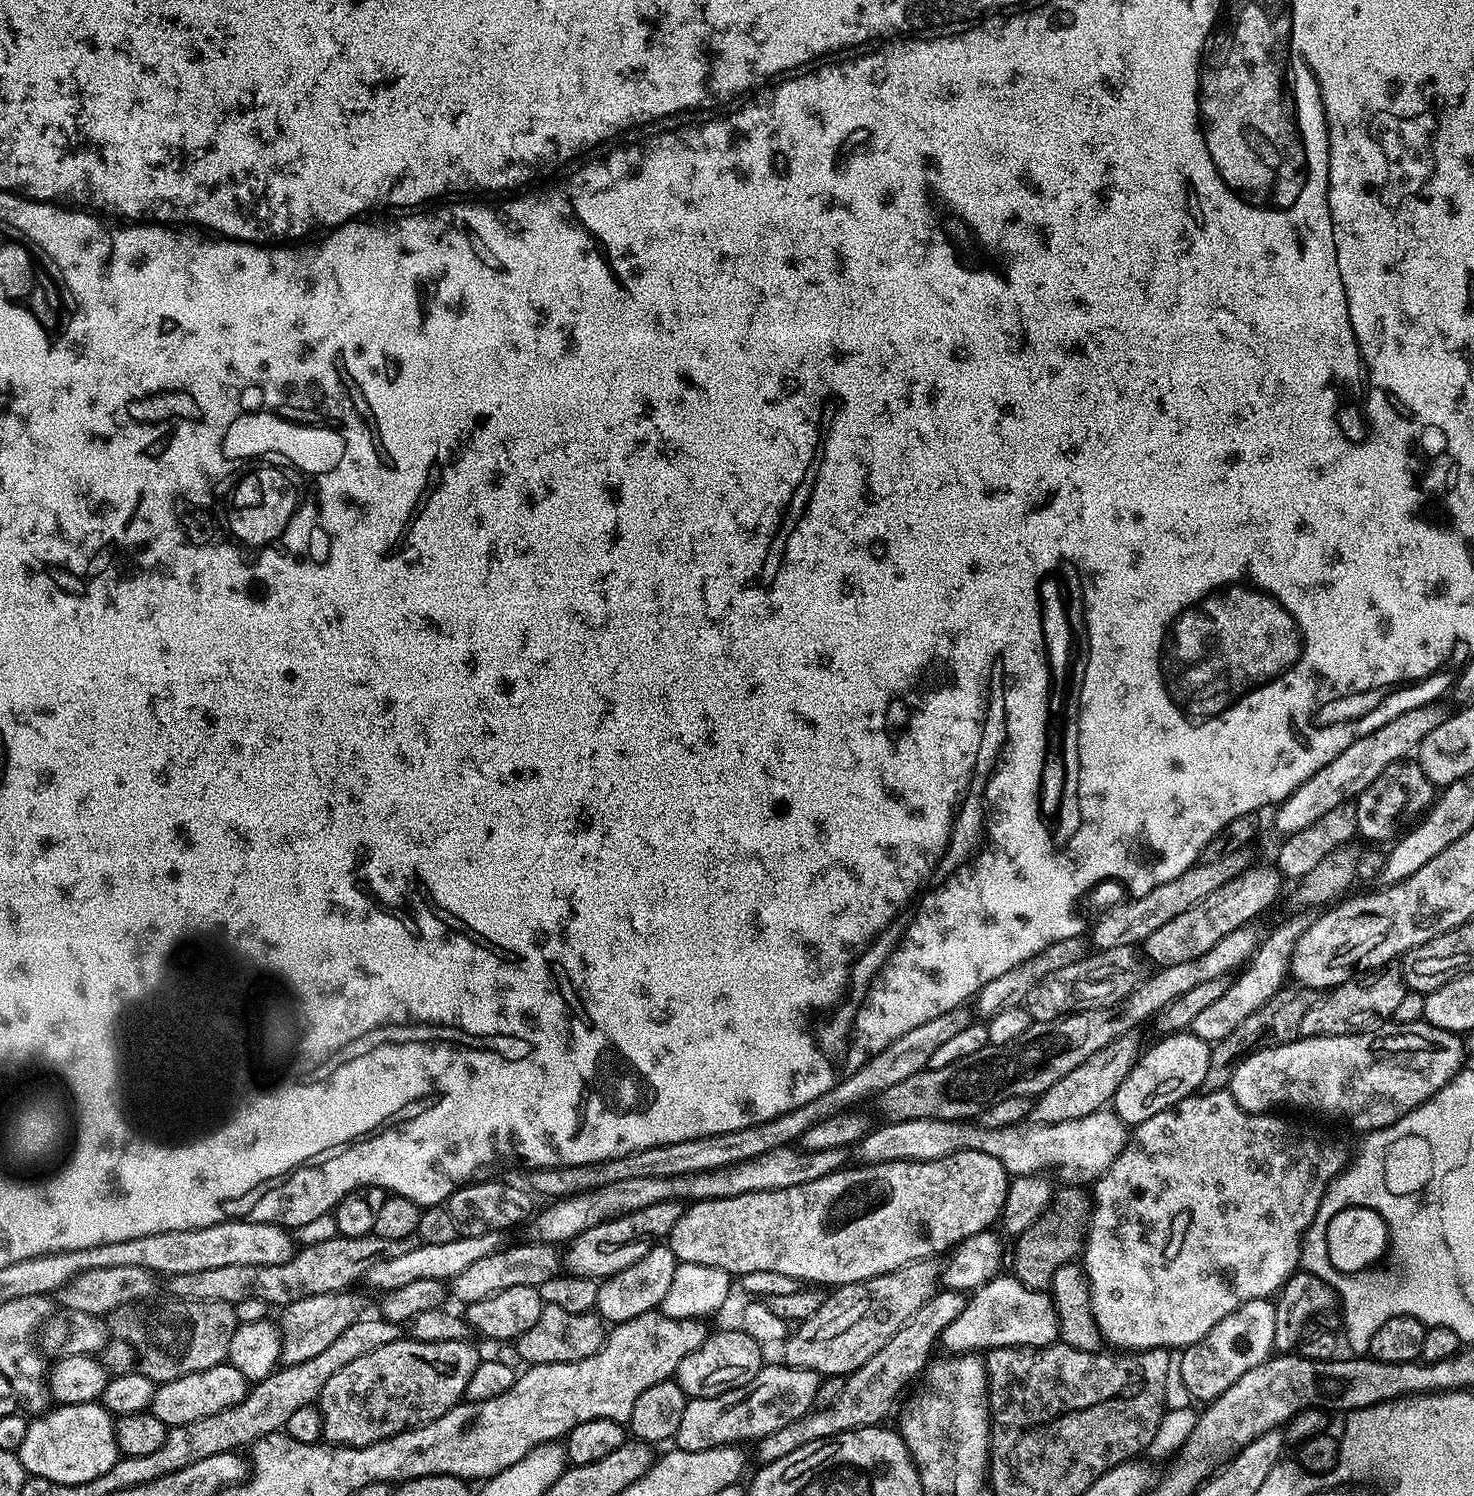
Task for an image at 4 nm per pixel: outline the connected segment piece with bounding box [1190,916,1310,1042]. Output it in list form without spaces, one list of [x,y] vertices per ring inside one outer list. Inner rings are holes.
[[[1294,916],[1285,924],[1278,925],[1265,940],[1263,937],[1251,960],[1233,979],[1230,990],[1226,990],[1226,994],[1222,994],[1222,998],[1218,998],[1208,1008],[1204,1008],[1203,1012],[1199,1012],[1195,1016],[1190,1031],[1198,1038],[1215,1042],[1226,1038],[1226,1034],[1230,1034],[1230,1030],[1235,1030],[1246,1018],[1250,1018],[1250,1014],[1254,1014],[1254,1010],[1266,1006],[1266,1002],[1270,1002],[1274,998],[1276,991],[1285,987],[1286,977],[1292,967],[1294,946],[1298,942],[1298,938],[1302,938],[1302,934],[1308,929],[1309,923],[1309,917]]]

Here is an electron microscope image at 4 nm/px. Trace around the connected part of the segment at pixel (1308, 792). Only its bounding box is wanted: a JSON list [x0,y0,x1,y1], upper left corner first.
[1275,702,1446,834]

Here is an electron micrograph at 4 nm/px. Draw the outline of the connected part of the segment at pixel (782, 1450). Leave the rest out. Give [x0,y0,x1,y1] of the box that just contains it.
[755,1290,966,1466]

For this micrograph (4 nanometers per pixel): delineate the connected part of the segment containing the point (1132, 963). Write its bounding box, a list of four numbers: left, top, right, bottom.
[1026,946,1146,1024]

